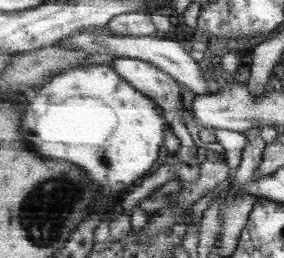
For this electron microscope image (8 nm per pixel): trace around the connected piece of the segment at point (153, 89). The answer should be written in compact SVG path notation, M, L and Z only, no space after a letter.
M119 57L109 62L137 91L155 100L159 109L169 114L169 120L181 118L183 110L181 88L169 74L151 62L141 59Z

